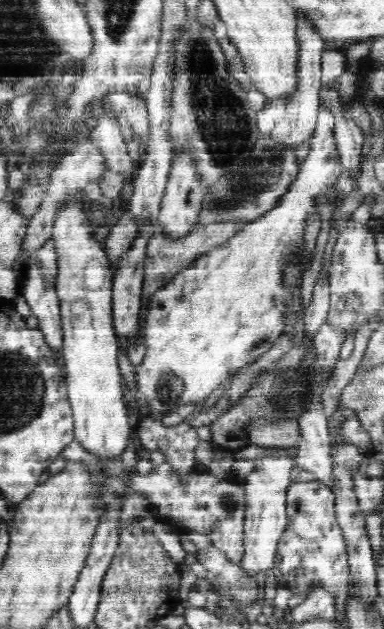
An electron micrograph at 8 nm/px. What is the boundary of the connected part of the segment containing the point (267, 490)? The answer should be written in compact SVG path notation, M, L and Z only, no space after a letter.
M262 447L266 453L254 459L254 469L246 477L237 480L245 492L245 533L243 546L245 559L241 568L248 575L269 569L272 566L276 553L276 543L282 531L288 525L287 497L288 488L292 484L292 472L296 465L292 457L288 457L288 447Z

